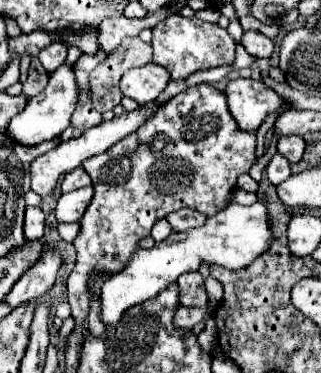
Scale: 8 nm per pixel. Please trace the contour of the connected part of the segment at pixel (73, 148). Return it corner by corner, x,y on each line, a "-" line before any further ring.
145,104
145,106
141,106
139,110
125,112
125,114
121,114
121,116
115,116
115,118
109,120
109,122
101,122
99,126
89,128
83,136
79,136
79,138
75,138
75,140
61,142
61,144
59,144
57,148
53,148
51,152
45,152
43,156
35,158
33,164
31,164
31,190
37,192
39,196
47,196
47,194
55,188
55,184
57,184
57,180
59,180
61,174
71,172
73,168
81,166
83,160
87,160
87,158
91,158
91,156
95,156
95,154
105,152
105,150
111,148
117,140
121,140
121,138
125,138
127,134
135,132
149,116
155,114
155,110
157,110
157,106

